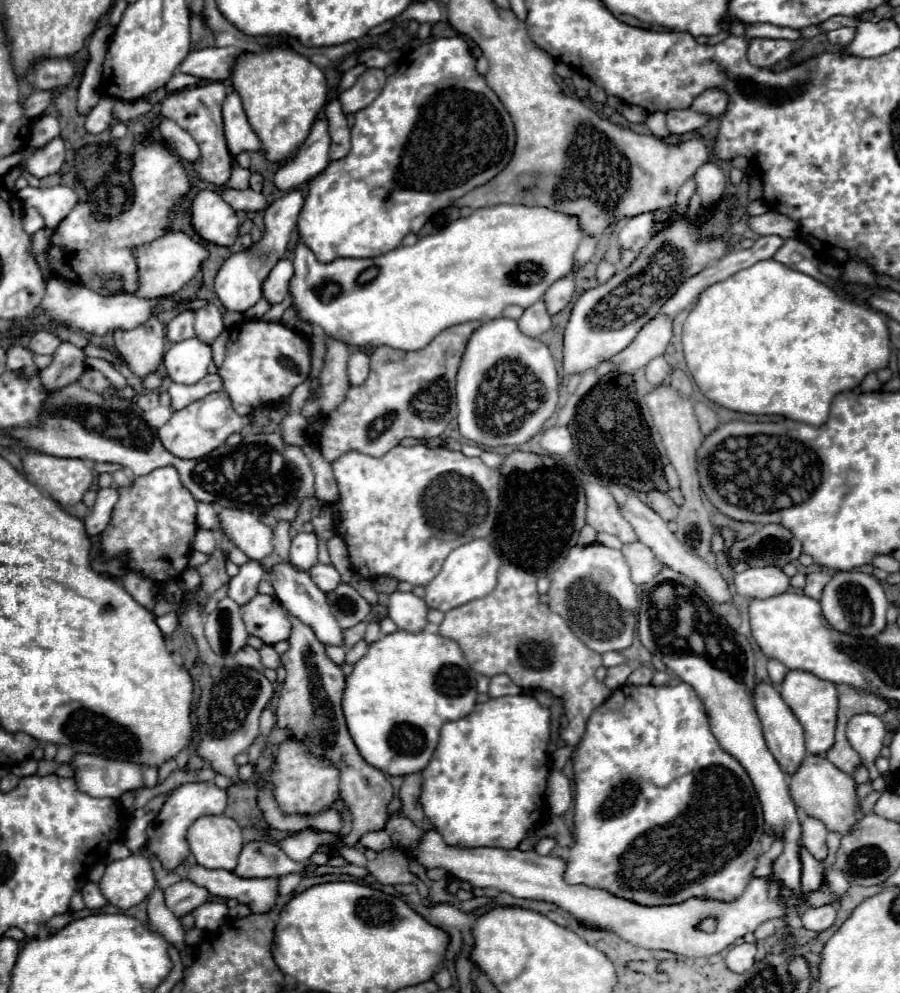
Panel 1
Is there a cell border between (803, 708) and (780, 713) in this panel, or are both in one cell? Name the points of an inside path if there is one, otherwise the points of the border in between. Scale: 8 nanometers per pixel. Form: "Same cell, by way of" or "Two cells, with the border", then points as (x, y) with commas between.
Two cells, with the border (778, 687), (782, 700), (786, 702), (788, 708), (792, 709), (794, 716), (802, 724), (808, 754)

